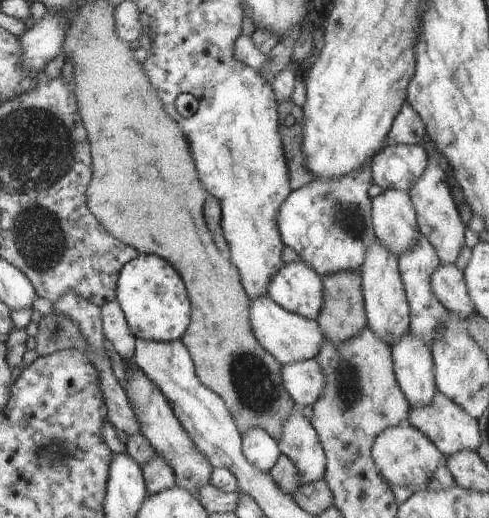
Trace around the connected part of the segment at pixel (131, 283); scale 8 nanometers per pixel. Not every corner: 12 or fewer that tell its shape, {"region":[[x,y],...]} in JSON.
{"region":[[139,253],[116,301],[136,339],[181,340],[192,310],[177,271]]}

